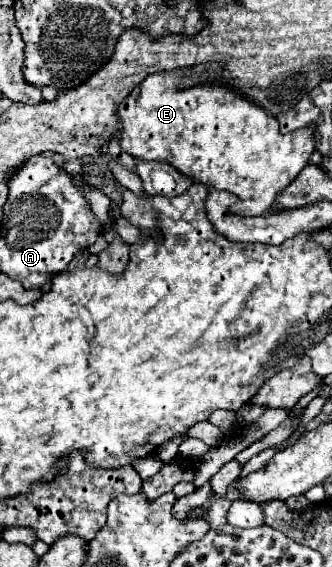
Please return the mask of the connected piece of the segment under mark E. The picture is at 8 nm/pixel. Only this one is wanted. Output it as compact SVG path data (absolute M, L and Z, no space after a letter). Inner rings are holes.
M175 70L167 74L147 76L141 86L137 86L135 92L131 92L131 96L119 106L119 120L123 124L119 140L121 150L137 160L167 162L181 174L205 184L207 188L227 190L235 194L237 202L229 206L229 214L259 216L269 212L275 196L285 190L293 182L293 178L307 166L307 160L315 150L313 128L309 126L289 134L281 134L279 122L269 112L227 86L203 84L187 90L177 90L177 82L183 80L187 72L189 70Z

